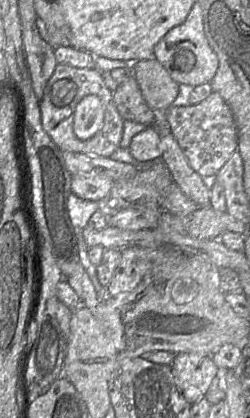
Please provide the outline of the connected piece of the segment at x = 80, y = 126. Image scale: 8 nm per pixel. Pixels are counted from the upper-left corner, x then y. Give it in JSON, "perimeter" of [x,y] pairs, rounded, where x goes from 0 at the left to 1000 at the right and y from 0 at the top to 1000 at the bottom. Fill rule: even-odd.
{"perimeter":[[[348,227],[308,249],[296,318],[320,335],[368,330],[412,301],[420,256],[388,227]]]}

